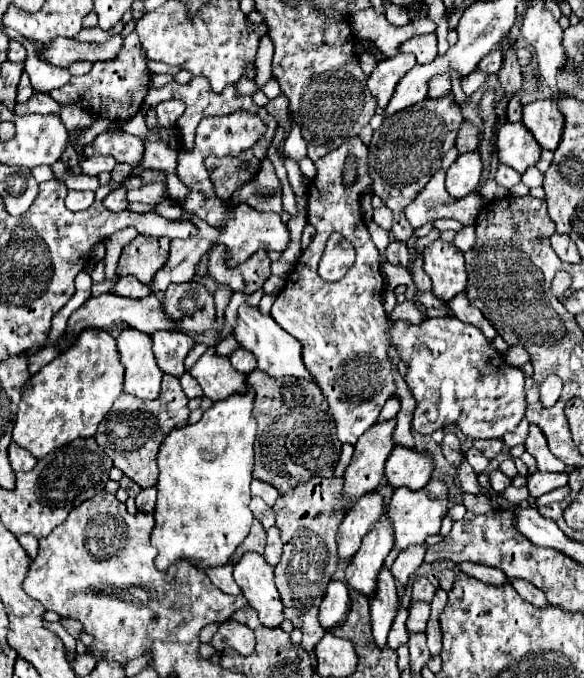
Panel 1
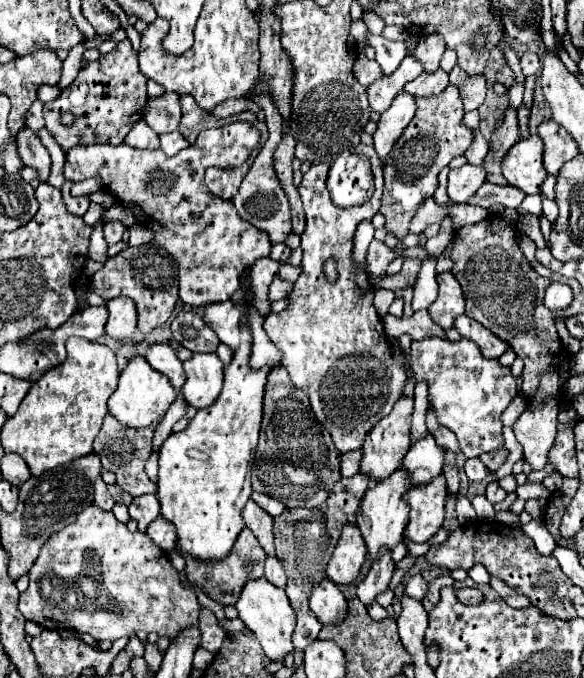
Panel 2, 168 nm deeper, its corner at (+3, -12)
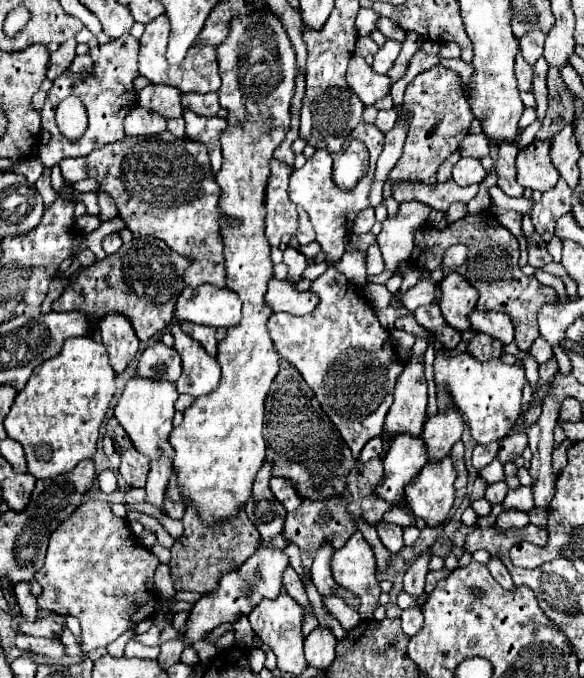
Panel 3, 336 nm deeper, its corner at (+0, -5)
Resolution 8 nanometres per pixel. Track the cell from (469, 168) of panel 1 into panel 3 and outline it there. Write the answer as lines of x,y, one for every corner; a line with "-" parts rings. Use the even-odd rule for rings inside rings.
467,157
467,159
459,159
453,167
453,181
461,187
469,187
473,183
481,183
485,179
485,169
481,165
479,159

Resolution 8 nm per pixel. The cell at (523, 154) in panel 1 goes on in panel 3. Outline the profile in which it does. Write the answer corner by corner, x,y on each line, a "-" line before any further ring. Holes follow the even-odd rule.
533,141
517,155
517,181
521,187
537,189
541,193
555,187
559,171
549,157
549,141

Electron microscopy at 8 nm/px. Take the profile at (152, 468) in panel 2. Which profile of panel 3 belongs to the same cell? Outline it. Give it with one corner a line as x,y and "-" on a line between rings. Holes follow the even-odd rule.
166,494
164,496
164,509
169,517
176,520
182,520
185,512
185,506
182,503
173,502

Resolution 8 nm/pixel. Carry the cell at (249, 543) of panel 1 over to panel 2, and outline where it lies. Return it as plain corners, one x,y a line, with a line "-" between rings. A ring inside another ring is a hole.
244,528
232,548
232,552
224,558
224,560
216,560
216,564
200,564
200,560
192,560
192,556
182,556
186,560
184,566
184,574
186,578
198,586
206,596
210,596
212,600
220,602
220,604
236,604
236,600
240,598
240,592
244,588
244,584
248,580
256,580
264,574
264,560
266,554
260,548
256,536
252,536
250,528

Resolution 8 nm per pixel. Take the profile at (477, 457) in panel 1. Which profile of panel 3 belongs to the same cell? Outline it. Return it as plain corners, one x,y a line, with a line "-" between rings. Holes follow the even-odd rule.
491,443
491,445
477,445
477,447
473,449
473,467
475,467
477,471
481,471
485,465
489,465
489,463
495,459
497,449
499,449
497,443

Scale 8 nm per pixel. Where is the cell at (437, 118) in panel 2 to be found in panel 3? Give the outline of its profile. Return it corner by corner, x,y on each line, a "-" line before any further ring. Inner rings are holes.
441,65
419,73
405,91
403,105
407,109
413,109
413,119
409,125
407,141
403,147
403,155
389,173
389,179
383,189
383,201
393,197
393,185
411,181
411,183
423,183
423,185
435,185
437,183
437,167
455,151
459,151
459,145
463,137
469,133
469,125
475,119
465,93
461,91
461,79
455,71
445,69

